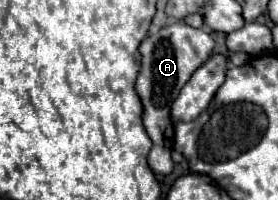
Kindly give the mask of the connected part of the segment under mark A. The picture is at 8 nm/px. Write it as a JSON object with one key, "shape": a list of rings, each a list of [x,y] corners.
{"shape":[[[177,21],[173,25],[165,25],[155,35],[149,35],[141,41],[141,71],[135,81],[135,91],[143,103],[143,127],[153,141],[149,151],[149,167],[153,173],[169,175],[173,171],[171,161],[171,147],[173,147],[173,123],[169,117],[171,103],[177,99],[181,87],[189,81],[189,77],[203,65],[213,53],[215,41],[205,29],[195,29]]]}

